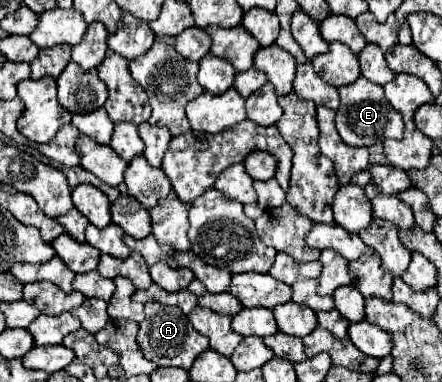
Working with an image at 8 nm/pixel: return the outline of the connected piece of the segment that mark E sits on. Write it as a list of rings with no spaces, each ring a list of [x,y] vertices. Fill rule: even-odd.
[[[364,76],[348,86],[340,86],[340,108],[336,110],[336,128],[340,138],[348,146],[372,146],[382,144],[388,138],[402,138],[404,134],[404,120],[402,116],[390,106],[384,96],[382,86],[374,86]]]

